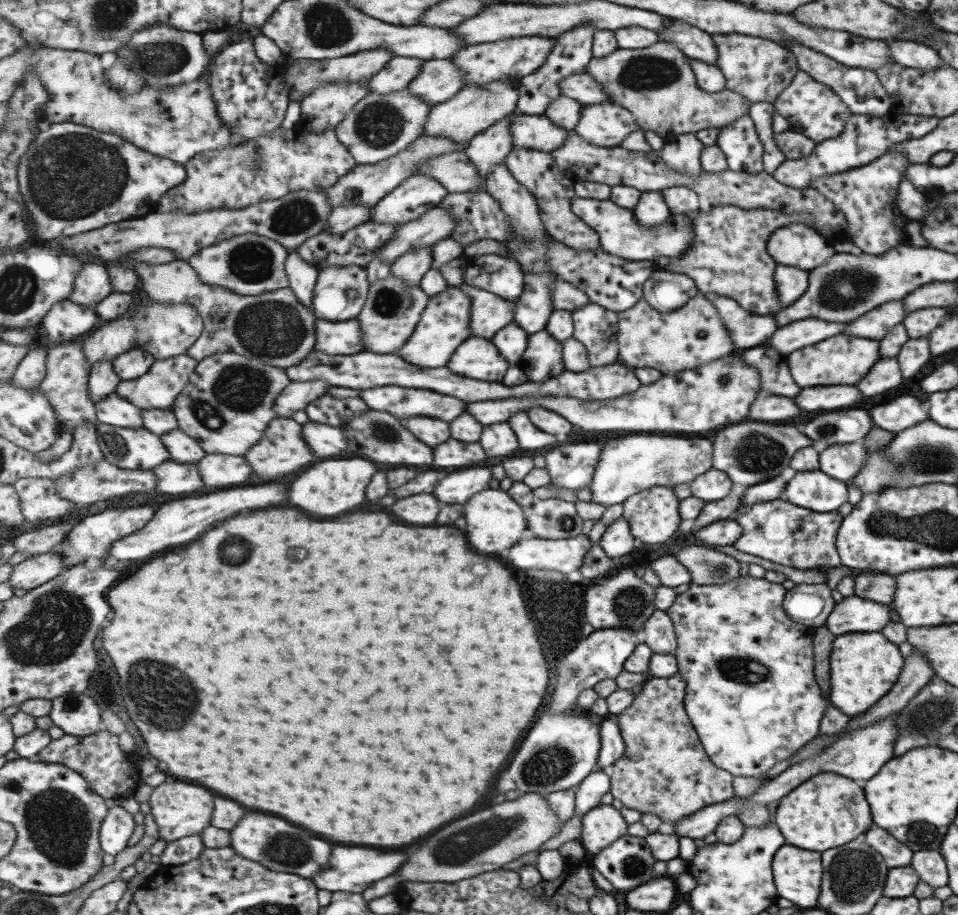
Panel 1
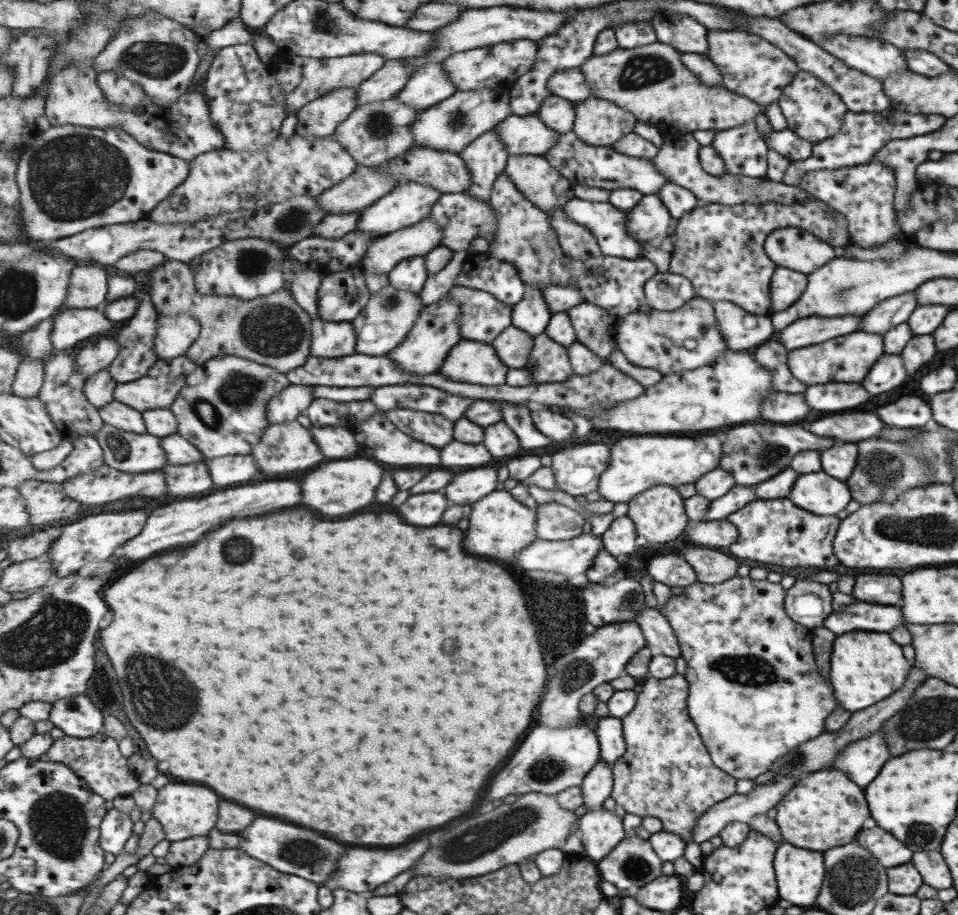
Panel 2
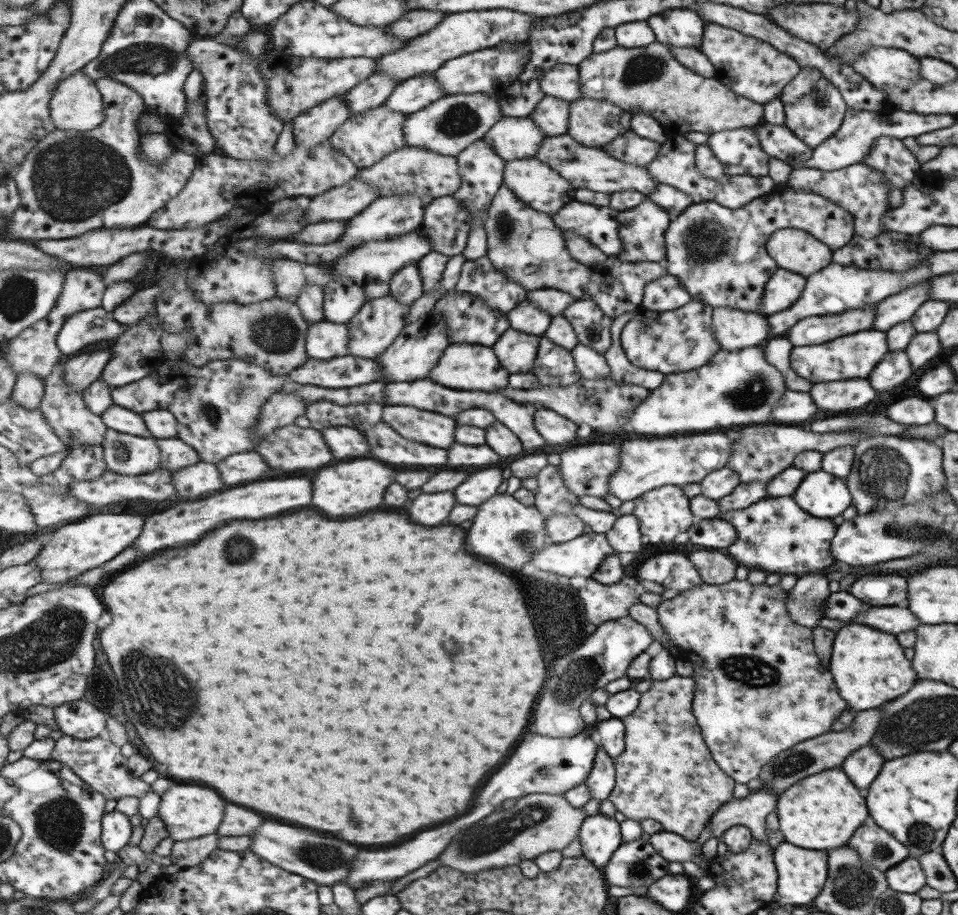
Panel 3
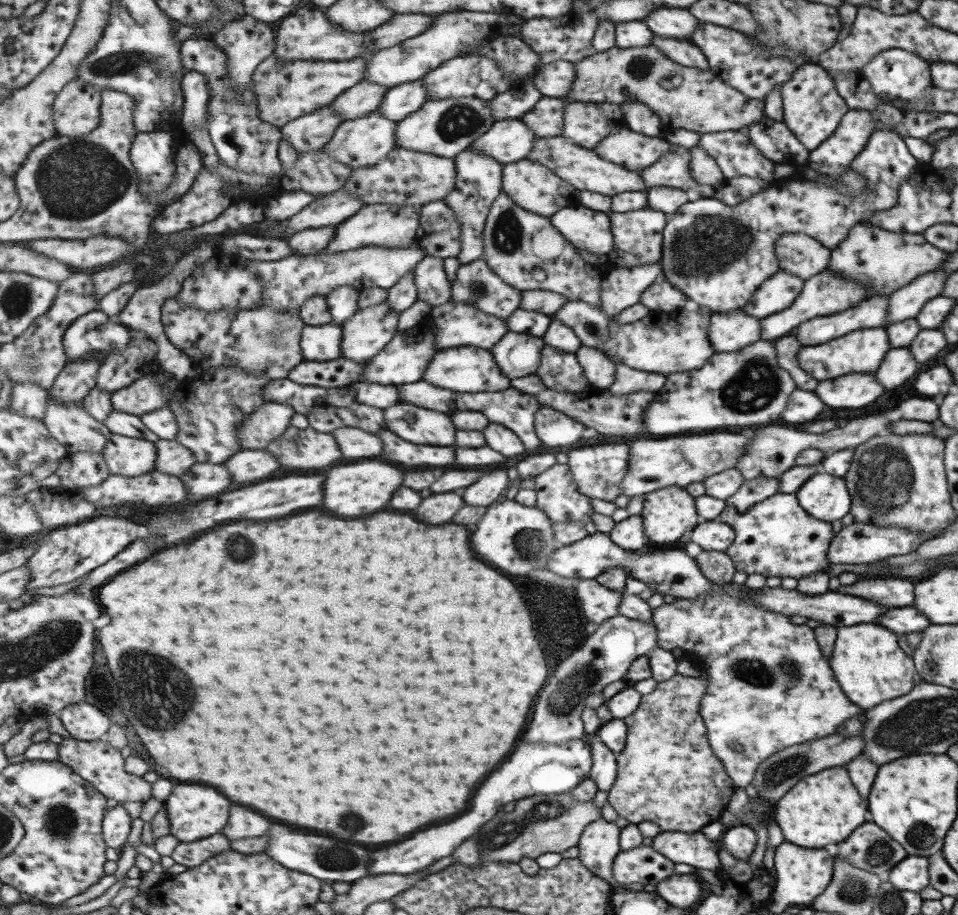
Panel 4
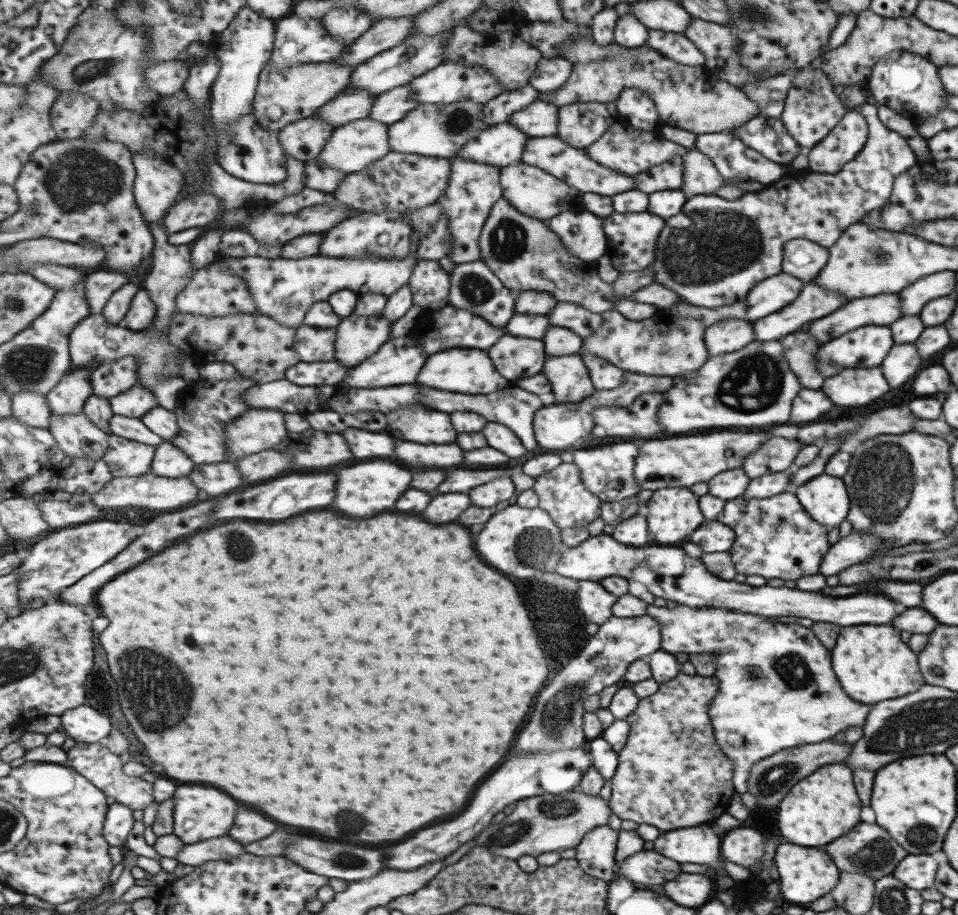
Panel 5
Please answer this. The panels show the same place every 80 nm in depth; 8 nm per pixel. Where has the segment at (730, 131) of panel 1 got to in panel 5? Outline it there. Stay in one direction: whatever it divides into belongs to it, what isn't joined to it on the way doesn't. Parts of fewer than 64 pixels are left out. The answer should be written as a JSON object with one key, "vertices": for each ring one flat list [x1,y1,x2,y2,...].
{"vertices":[[715,132,700,134,696,137,696,148,701,151,717,169,717,172,724,179,755,179,757,182,768,186,773,181,786,175,784,165,780,165,764,156,757,151,747,148,739,139,731,132]]}

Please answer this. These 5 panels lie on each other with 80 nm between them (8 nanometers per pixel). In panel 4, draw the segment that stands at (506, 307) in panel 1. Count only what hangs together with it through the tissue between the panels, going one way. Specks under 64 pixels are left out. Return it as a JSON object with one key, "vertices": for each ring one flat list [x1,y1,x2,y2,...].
{"vertices":[[449,300,441,306,432,307,430,315,437,326,437,346,453,348,453,346,479,346,491,350,509,331,507,321,487,314,480,307,473,306,472,302,457,302]]}

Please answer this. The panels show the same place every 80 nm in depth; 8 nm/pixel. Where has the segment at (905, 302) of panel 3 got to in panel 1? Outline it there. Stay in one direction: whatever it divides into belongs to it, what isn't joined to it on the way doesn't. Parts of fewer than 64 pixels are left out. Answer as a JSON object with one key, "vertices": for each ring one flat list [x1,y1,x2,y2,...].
{"vertices":[[900,300,887,301,849,322,844,332,847,336,853,334,856,337,878,341,892,326,902,322,904,314,906,312]]}

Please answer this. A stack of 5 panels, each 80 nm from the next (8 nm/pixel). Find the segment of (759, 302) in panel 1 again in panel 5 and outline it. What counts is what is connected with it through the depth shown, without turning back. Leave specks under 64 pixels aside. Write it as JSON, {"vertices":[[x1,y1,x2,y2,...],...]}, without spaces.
{"vertices":[[833,87,847,111,858,112,865,119,868,137,863,148,835,174,809,173,797,178,783,175,765,186,759,193,745,193,739,198,724,199,719,193,711,195,693,195,685,203,679,216,666,219,665,230,660,234,656,246,656,261,651,265,656,282,675,291,685,301,703,308,717,308,741,301,752,286,763,278,781,272,782,250,784,244,792,238,805,238,829,248,840,237,840,233,859,222,870,210,883,206,889,198,893,179,905,169,917,164,916,156,905,139,898,133,887,130,877,119,874,105,863,103,851,106,848,100]]}

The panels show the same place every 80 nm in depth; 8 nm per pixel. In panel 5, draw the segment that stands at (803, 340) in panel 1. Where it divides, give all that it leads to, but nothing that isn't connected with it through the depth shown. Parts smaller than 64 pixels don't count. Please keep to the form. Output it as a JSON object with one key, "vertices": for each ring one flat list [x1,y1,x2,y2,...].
{"vertices":[[881,293,847,301,843,308,815,320,809,326,809,336,821,344,860,326,890,325,902,315,900,302,902,300,897,293]]}

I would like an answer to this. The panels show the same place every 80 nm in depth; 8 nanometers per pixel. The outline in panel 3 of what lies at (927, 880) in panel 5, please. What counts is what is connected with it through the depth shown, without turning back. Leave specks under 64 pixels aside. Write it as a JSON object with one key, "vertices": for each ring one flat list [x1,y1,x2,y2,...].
{"vertices":[[907,857,884,871,886,883,898,893,916,893,925,886,925,875,916,857]]}

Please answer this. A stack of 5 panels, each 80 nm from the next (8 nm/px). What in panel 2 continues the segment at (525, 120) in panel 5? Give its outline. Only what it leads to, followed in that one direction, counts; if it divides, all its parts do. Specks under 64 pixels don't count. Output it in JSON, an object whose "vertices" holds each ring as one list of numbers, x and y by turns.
{"vertices":[[553,95,541,105,538,117,548,124,549,128,563,135,574,131,577,118,576,105,566,98]]}

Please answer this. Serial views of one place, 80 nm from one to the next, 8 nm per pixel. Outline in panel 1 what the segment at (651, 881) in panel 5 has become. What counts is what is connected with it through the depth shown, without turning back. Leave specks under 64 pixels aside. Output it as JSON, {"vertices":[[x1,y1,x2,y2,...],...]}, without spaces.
{"vertices":[[625,835,593,857,593,866,611,882,615,889,631,891,656,877,654,866,658,860,653,856,652,848,646,837]]}

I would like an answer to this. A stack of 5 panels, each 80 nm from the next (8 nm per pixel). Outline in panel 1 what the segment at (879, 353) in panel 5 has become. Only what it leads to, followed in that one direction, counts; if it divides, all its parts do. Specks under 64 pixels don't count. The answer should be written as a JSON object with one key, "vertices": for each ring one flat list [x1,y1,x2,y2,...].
{"vertices":[[843,333,817,342,817,346,805,346,787,356,789,372,797,386,829,386,829,384,855,385,873,363,879,358,878,341,856,336,843,336]]}

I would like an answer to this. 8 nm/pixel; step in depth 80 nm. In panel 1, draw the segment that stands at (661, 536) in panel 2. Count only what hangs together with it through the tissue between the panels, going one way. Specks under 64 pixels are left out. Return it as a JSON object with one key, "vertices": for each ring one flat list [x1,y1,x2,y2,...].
{"vertices":[[654,486,625,501,623,517,630,522,633,536,644,543,663,544,675,536,683,522,680,505,671,487]]}

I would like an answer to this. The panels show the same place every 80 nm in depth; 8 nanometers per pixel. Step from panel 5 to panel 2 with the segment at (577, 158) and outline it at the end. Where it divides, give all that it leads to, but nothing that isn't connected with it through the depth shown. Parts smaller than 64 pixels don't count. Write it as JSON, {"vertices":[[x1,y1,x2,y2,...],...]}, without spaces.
{"vertices":[[572,131,561,135,555,147,543,154,549,162,574,186,583,185,607,190,633,188,644,195,658,194,670,180,659,171,653,158,635,158,632,155,621,154,612,146,593,146,577,137]]}

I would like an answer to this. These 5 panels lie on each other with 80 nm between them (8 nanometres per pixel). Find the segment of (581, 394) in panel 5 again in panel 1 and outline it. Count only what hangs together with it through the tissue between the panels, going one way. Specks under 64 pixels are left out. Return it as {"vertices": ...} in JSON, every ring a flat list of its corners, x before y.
{"vertices":[[547,330,530,334,530,345,524,354,521,368,529,374,531,380,543,382,566,371,563,358,563,343,559,342]]}

